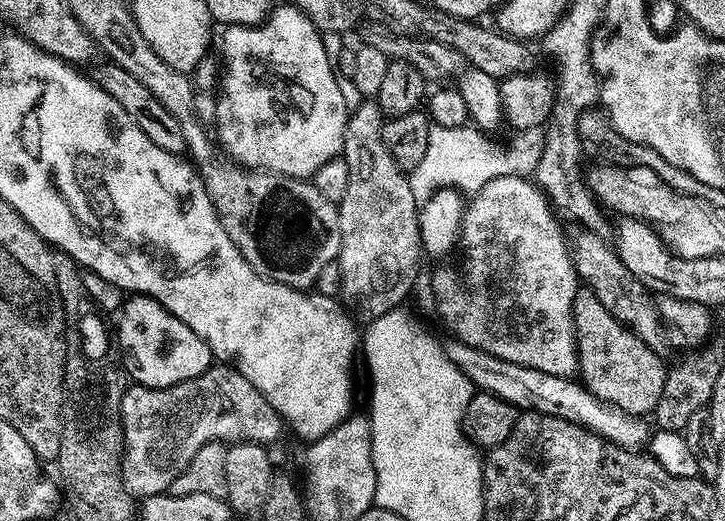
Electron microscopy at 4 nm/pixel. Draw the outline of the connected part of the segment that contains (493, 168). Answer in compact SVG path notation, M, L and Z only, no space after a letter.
M476 126L462 128L437 128L430 130L430 142L426 154L408 176L416 201L425 202L440 188L453 188L461 194L474 194L482 190L486 182L499 176L531 177L535 173L544 149L544 128L522 130L513 135L508 148L495 144L483 136Z

